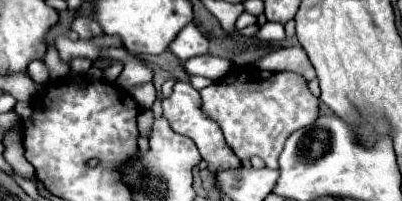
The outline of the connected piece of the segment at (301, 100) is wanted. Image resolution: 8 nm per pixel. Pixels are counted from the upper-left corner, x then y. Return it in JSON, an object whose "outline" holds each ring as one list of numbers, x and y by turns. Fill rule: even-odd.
{"outline":[[236,70,200,90,204,114,216,120,228,146,240,160,258,156,268,168,278,168,278,156,286,138,298,128,310,126,320,114,320,100,308,90,308,82,292,72,264,72,262,80,246,80]]}

